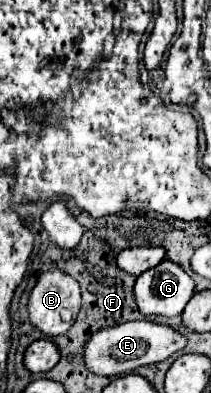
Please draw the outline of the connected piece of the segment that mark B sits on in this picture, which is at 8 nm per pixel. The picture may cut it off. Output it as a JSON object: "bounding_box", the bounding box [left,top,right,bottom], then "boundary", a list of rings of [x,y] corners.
{"bounding_box":[27,271,81,337],"boundary":[[[47,271],[41,273],[37,277],[35,287],[31,289],[29,301],[27,301],[27,311],[29,311],[29,323],[43,333],[45,337],[57,337],[57,335],[65,335],[69,331],[69,327],[73,325],[77,311],[81,305],[81,291],[79,291],[79,283],[71,277],[65,275],[61,271]]]}

